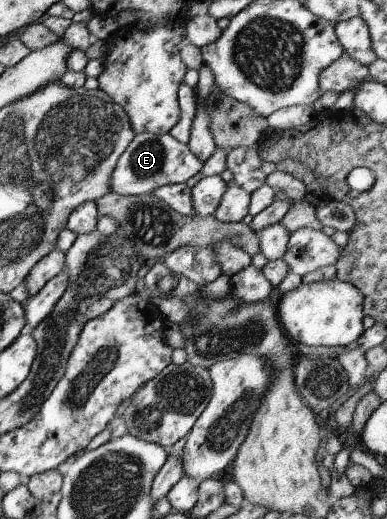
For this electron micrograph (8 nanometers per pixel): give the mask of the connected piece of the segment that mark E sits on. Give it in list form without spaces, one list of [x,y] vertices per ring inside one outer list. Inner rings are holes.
[[[141,132],[134,135],[125,151],[118,157],[114,170],[110,173],[110,192],[121,196],[149,194],[164,185],[190,183],[200,171],[202,163],[194,157],[186,144],[179,143],[168,133],[153,135]]]

